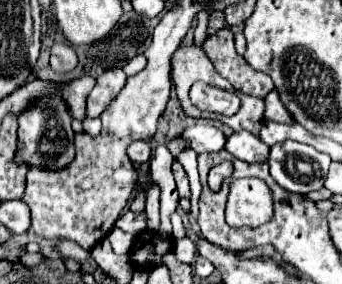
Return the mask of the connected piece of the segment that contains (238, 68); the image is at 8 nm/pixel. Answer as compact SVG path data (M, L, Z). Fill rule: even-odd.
M222 29L214 35L208 35L208 39L202 45L202 51L212 61L214 69L232 83L236 91L242 91L246 95L254 97L266 97L274 89L270 77L266 73L258 73L246 65L244 57L236 53L234 39L230 29Z

